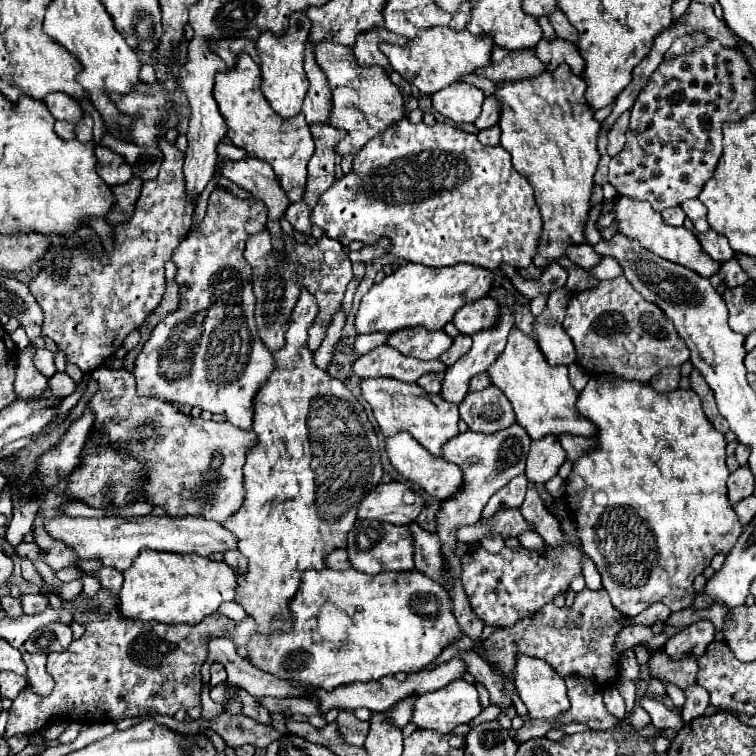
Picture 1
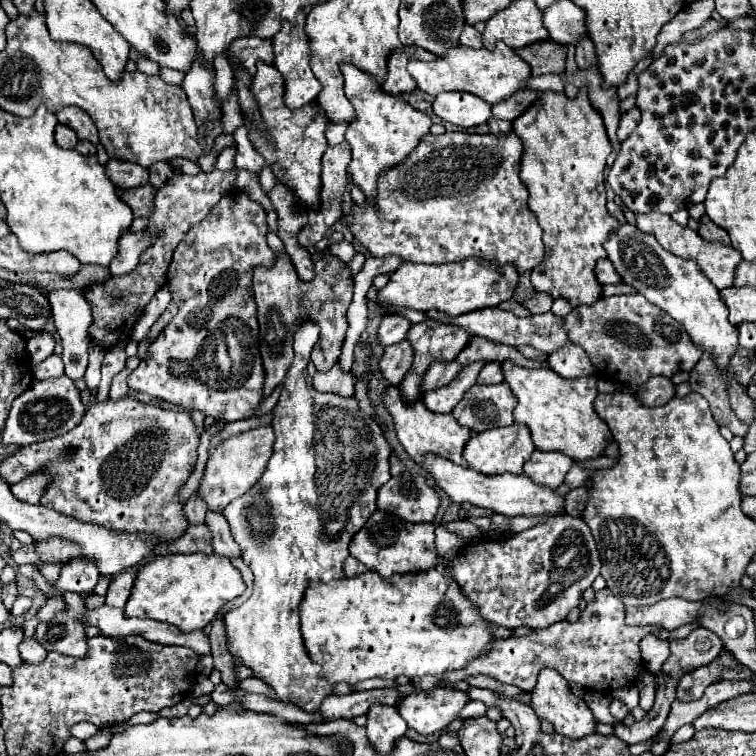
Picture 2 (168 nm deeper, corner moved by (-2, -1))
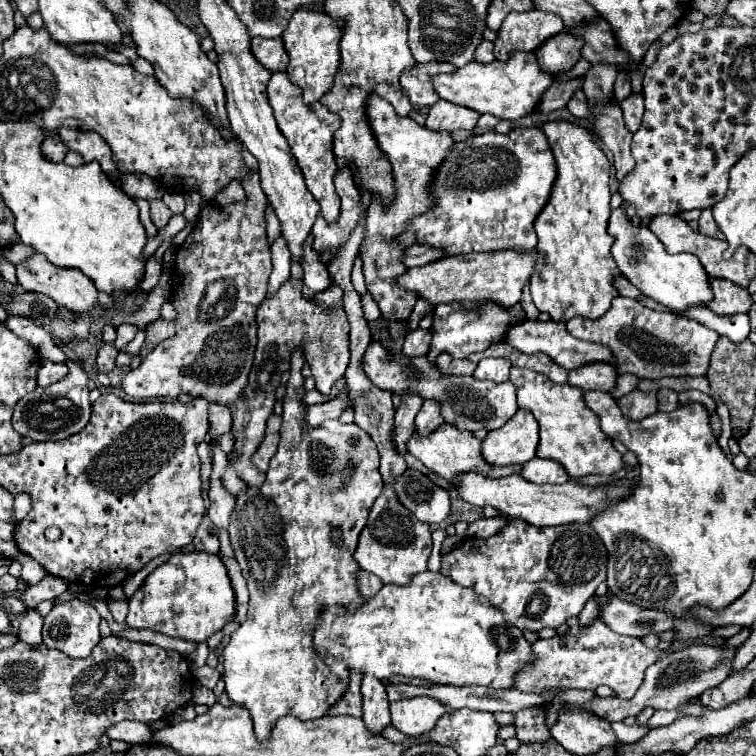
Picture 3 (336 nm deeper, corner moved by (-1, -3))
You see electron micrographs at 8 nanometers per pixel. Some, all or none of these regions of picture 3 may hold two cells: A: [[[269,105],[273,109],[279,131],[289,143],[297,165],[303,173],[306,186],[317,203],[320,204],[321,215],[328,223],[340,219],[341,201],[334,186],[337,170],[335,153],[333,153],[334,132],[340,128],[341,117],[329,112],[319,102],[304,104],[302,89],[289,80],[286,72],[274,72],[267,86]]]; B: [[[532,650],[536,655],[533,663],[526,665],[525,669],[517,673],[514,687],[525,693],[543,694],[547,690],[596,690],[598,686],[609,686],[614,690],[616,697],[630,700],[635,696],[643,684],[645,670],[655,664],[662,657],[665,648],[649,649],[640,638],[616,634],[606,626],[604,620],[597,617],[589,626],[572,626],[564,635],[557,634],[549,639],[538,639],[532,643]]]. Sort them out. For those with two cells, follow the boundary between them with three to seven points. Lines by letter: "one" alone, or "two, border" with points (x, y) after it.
A: one
B: one

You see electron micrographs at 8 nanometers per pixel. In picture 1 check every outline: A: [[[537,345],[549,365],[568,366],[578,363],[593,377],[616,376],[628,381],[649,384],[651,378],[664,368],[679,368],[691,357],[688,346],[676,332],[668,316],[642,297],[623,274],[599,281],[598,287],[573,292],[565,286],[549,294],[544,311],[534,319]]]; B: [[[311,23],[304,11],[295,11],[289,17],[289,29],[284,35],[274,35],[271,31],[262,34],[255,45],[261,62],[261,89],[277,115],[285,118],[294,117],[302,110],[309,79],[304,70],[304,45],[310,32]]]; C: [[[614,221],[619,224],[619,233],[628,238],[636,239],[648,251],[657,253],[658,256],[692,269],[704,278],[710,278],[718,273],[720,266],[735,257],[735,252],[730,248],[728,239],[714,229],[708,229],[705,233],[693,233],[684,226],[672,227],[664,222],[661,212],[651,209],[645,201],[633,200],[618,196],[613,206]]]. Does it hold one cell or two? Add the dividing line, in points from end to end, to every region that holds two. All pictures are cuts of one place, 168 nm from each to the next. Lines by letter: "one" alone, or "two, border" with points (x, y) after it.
A: two, border (572, 293), (561, 326), (571, 340), (577, 362)
B: one
C: two, border (696, 234), (695, 236), (701, 247), (715, 260), (719, 260), (722, 263)

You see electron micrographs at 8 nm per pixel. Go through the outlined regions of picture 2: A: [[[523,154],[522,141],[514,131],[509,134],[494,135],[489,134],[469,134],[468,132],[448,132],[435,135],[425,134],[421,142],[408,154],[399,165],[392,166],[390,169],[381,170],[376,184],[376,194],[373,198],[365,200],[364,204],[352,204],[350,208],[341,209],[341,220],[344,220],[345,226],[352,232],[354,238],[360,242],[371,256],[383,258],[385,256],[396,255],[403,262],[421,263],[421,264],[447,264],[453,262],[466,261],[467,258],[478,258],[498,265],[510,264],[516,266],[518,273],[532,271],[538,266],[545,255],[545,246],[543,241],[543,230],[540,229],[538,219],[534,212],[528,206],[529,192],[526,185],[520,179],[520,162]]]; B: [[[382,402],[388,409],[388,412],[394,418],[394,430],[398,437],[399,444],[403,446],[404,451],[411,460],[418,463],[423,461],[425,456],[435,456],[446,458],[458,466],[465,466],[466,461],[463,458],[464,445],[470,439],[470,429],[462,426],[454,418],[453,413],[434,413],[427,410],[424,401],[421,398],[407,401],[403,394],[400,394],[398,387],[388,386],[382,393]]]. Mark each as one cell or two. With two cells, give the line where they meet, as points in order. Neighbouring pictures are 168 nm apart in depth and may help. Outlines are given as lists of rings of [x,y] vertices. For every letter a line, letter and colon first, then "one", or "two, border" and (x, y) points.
A: one
B: one

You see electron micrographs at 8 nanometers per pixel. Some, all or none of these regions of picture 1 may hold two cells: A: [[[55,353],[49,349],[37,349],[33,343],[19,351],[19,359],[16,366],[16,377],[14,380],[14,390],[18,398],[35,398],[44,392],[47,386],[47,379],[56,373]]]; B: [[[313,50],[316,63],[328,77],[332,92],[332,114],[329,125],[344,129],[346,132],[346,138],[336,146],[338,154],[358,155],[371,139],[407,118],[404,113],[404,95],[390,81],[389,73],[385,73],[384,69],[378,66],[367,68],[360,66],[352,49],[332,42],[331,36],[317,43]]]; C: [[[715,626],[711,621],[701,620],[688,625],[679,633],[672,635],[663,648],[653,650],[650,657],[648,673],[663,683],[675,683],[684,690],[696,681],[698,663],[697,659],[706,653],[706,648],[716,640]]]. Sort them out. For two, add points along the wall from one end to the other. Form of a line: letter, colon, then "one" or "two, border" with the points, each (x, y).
A: two, border (36, 348), (32, 362), (47, 378)
B: one
C: two, border (663, 648), (663, 651), (673, 659), (677, 660), (690, 656), (696, 660)

